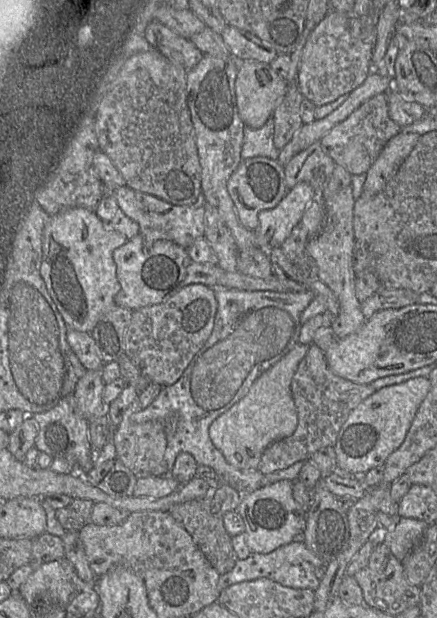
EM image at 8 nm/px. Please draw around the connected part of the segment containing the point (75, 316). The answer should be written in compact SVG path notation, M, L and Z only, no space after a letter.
M70 208L49 218L44 231L40 275L68 330L91 333L101 317L115 305L114 297L120 291L120 284L113 252L127 240L123 234L106 226L94 210Z

